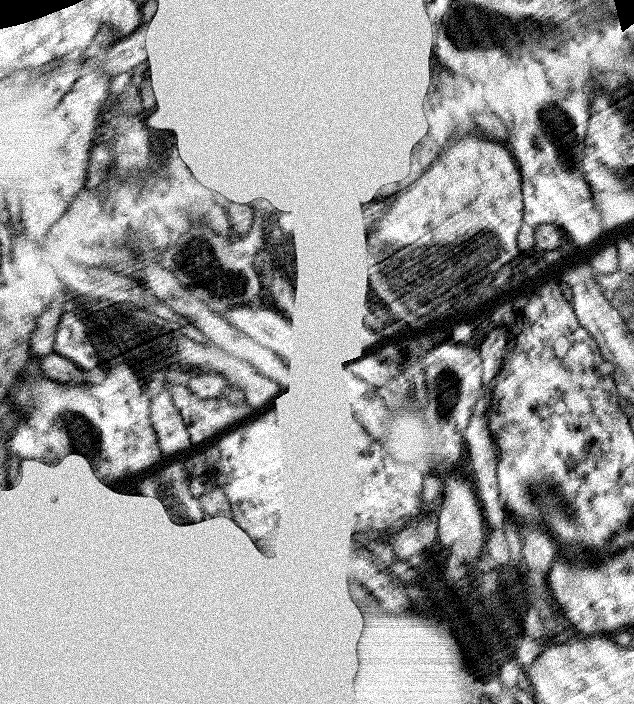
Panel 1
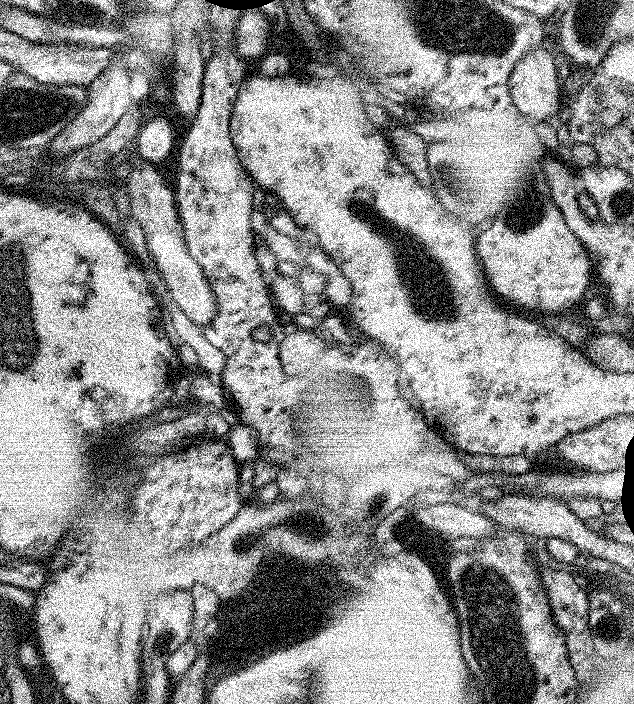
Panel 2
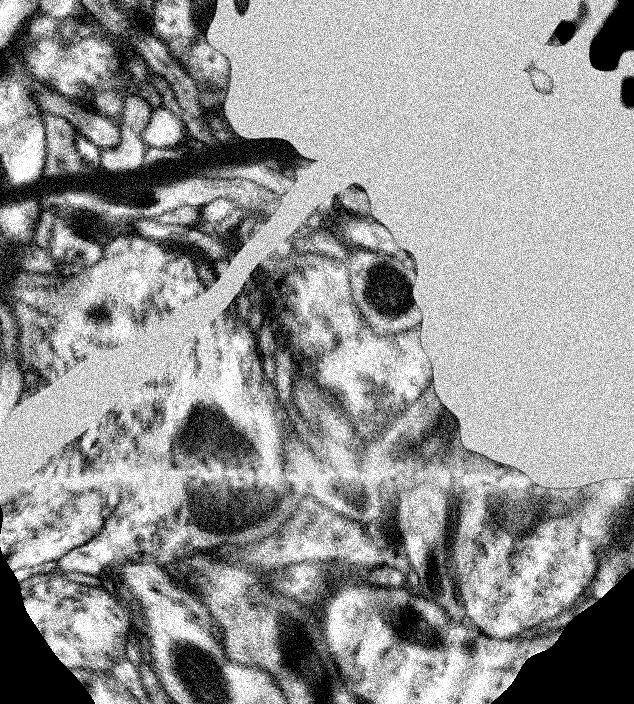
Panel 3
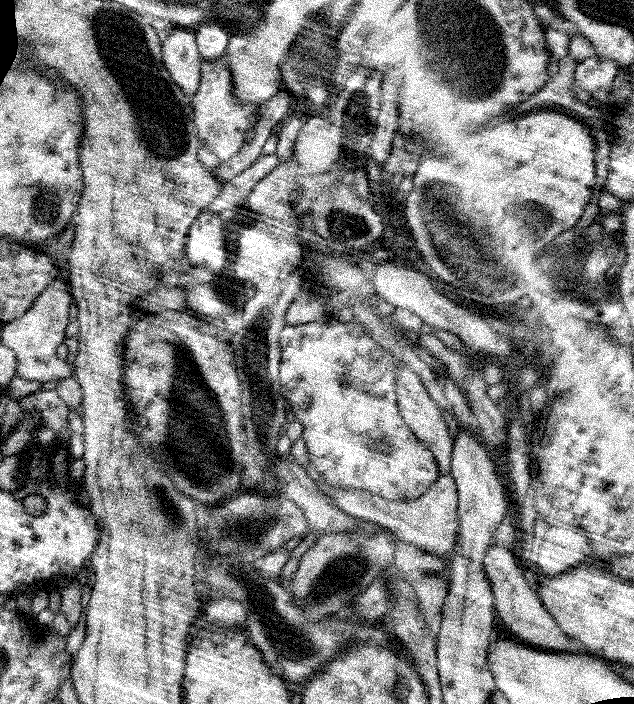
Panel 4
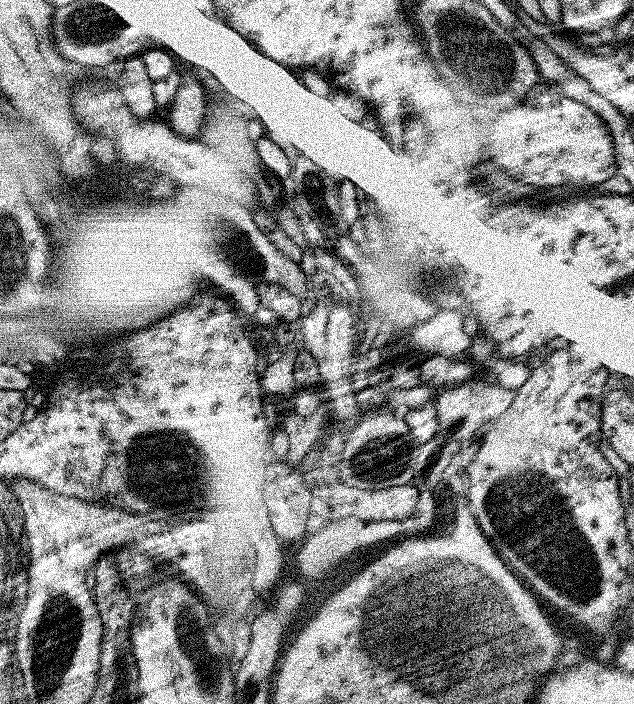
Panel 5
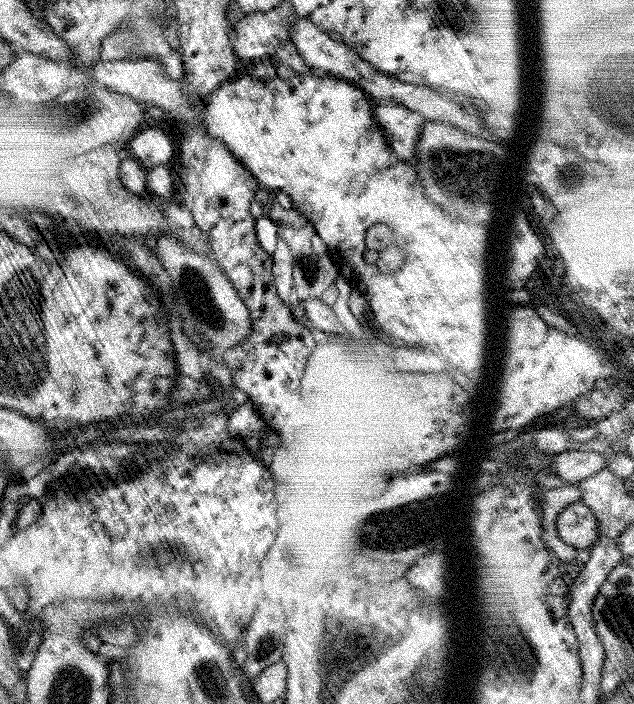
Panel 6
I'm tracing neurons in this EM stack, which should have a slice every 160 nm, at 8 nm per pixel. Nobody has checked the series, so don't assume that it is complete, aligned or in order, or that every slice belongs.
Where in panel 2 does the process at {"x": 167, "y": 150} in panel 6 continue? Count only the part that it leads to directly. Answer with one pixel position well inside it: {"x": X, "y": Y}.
{"x": 154, "y": 141}

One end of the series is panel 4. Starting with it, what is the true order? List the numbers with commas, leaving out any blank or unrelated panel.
4, 1, 3, 5, 6, 2

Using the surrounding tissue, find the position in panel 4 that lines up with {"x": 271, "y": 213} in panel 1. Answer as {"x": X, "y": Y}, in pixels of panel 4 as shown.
{"x": 404, "y": 164}

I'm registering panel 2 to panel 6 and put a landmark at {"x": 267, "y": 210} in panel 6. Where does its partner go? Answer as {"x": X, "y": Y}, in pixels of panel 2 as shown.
{"x": 266, "y": 221}

